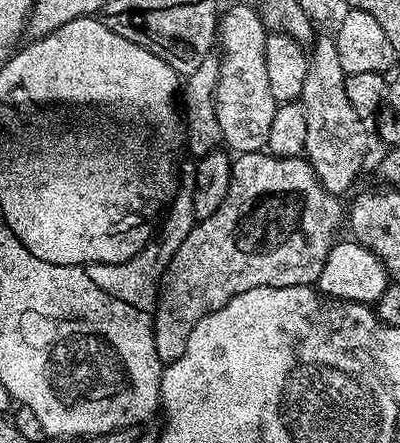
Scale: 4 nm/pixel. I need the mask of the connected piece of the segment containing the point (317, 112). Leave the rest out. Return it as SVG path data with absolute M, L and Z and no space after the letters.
M328 33L319 38L320 35L311 43L306 84L302 84L302 96L299 98L306 112L306 148L303 157L314 168L326 192L344 196L355 184L368 158L369 123L354 112L346 96L345 73L342 60L338 60L335 37Z

